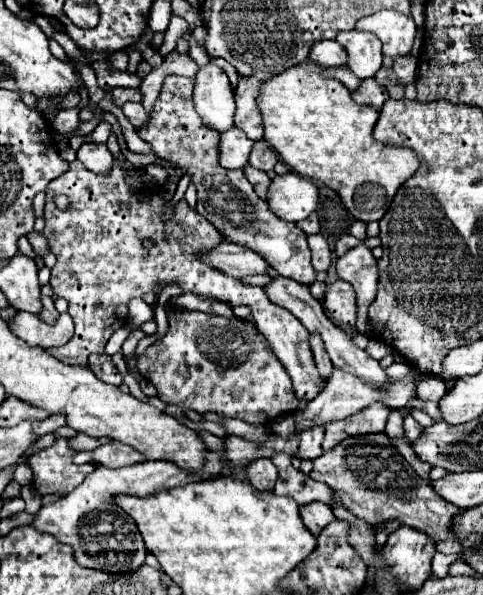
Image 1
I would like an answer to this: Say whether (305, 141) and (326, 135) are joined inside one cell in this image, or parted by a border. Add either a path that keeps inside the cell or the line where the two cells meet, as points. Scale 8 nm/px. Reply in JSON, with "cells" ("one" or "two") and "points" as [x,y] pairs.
{"cells":"one","points":[[303,138],[320,142]]}

